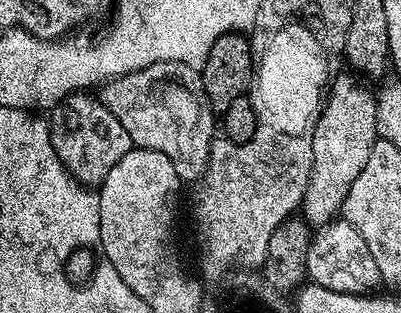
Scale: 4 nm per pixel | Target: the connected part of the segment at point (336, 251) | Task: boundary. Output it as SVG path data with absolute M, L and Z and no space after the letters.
M344 217L316 228L307 249L305 274L318 287L352 295L376 292L380 288L377 286L383 283L379 265L375 265L375 257L371 257L371 249L367 249L363 233L359 233L359 229L355 229L355 225L351 225Z

